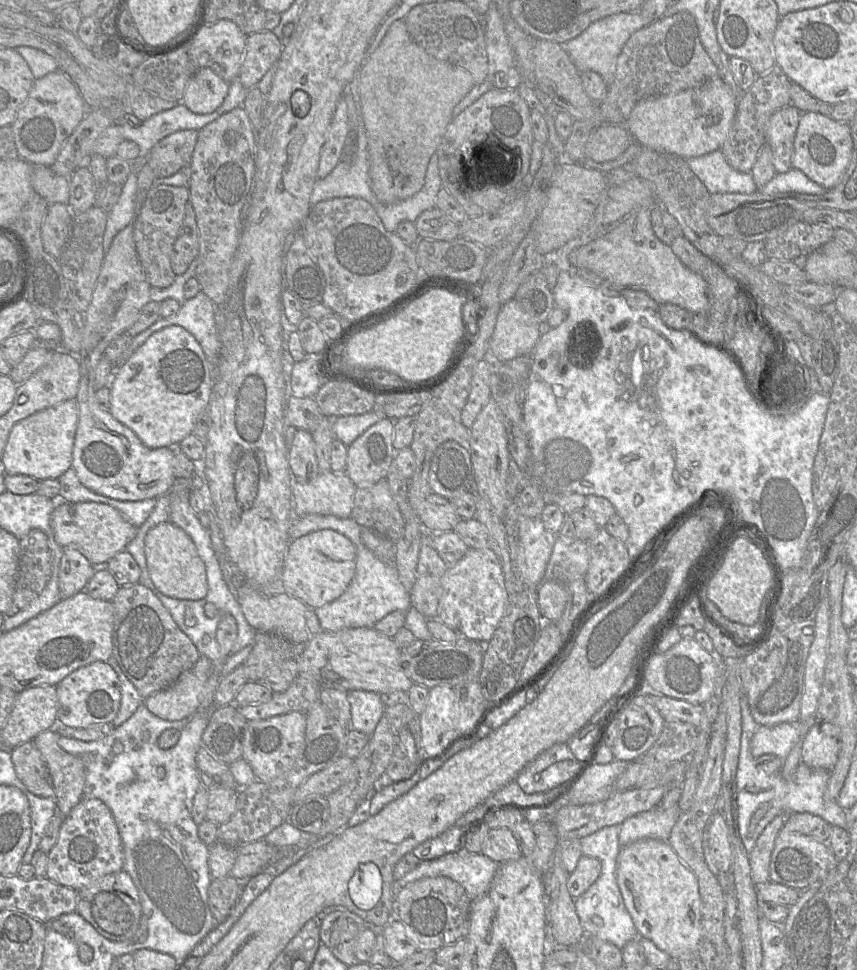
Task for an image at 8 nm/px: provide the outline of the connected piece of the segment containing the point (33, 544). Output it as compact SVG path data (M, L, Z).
M33 529L20 539L19 570L12 603L5 612L12 616L37 598L52 572L51 552L44 532Z

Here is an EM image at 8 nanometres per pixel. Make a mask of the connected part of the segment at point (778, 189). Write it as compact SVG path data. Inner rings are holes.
M791 168L784 173L776 173L762 189L757 191L769 196L778 193L818 195L824 193L825 189L809 179L799 169Z

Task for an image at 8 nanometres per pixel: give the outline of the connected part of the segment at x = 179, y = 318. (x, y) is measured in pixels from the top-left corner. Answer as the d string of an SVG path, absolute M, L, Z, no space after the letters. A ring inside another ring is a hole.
M202 291L186 299L176 314L160 317L150 327L133 336L126 349L128 358L150 335L171 325L183 327L191 333L200 344L207 361L218 365L221 349L216 328L216 308L213 301Z

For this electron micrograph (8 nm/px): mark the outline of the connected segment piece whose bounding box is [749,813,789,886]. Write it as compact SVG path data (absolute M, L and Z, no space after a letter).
M785 813L778 814L762 831L754 848L749 853L751 876L755 886L770 881L770 859L775 839L784 826L788 815Z

